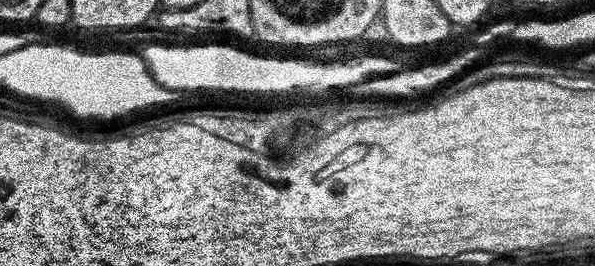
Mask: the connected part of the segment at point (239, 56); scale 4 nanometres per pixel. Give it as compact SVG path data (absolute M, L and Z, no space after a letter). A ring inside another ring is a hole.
M150 43L140 51L146 68L162 87L169 91L197 93L202 87L262 87L262 91L282 91L282 87L343 87L356 83L367 74L390 71L400 66L398 59L386 55L362 55L352 63L313 63L310 59L269 59L253 55L238 47L214 43L210 51L202 47L169 47L166 43Z

